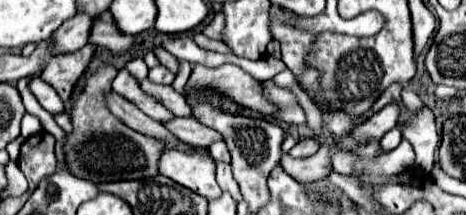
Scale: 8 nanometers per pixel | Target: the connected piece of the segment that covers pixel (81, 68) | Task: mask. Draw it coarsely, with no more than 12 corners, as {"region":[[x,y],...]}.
{"region":[[95,46],[51,56],[41,78],[69,100]]}

